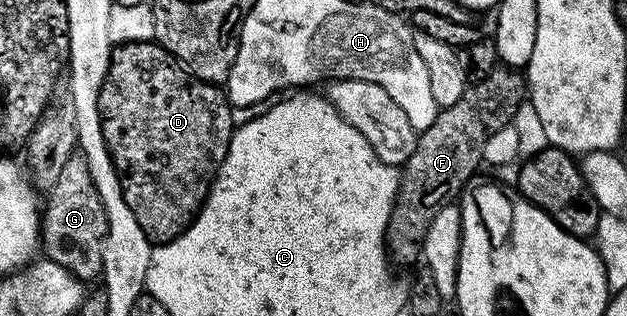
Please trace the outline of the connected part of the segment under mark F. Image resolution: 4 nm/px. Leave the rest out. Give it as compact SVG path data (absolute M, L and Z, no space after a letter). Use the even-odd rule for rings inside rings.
M497 65L482 81L471 84L463 99L437 110L434 125L419 132L414 153L402 164L400 188L388 222L386 250L397 268L421 258L424 238L437 211L445 203L459 200L464 188L473 182L472 174L484 163L487 139L509 126L523 103L525 106L525 76L519 70Z

